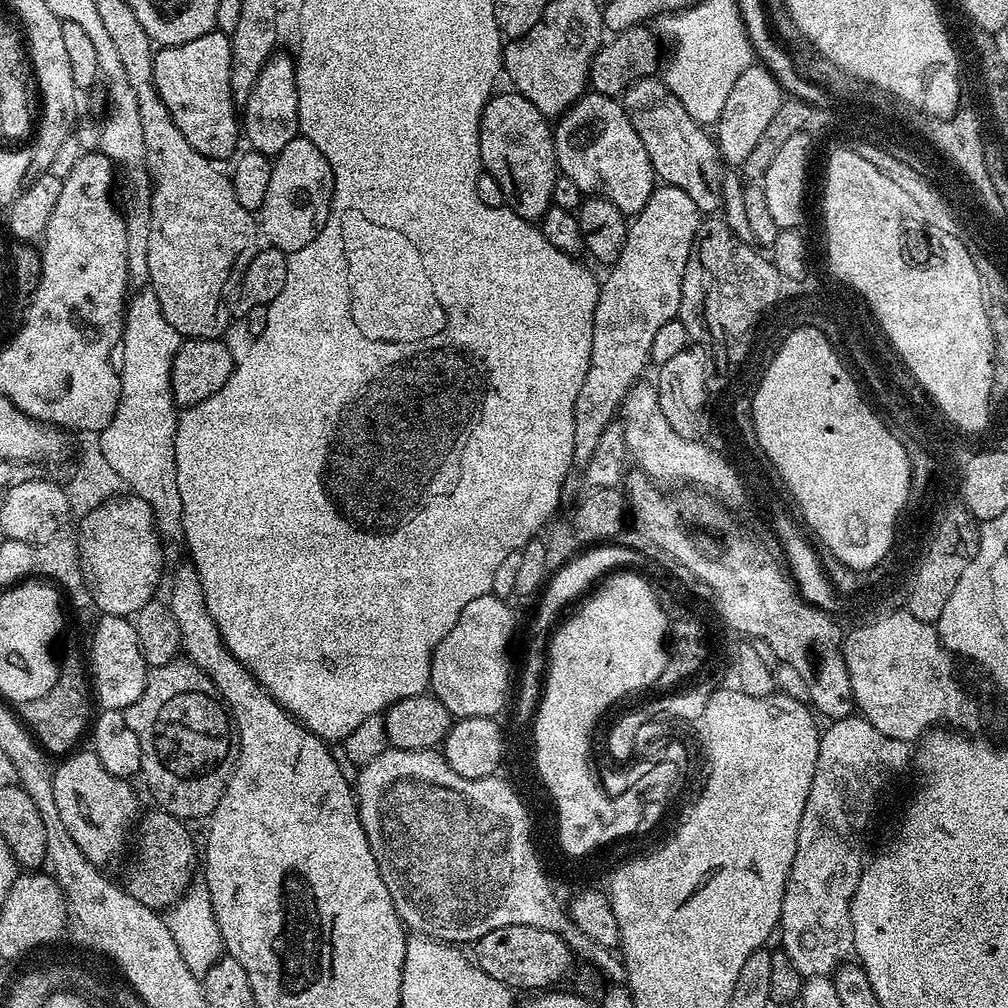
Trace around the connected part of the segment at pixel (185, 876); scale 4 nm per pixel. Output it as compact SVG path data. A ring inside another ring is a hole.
M152 810L152 813L149 814L148 817L141 819L138 824L138 832L140 828L140 865L137 866L136 869L132 872L132 877L126 881L126 887L128 889L128 893L132 895L134 898L138 898L138 902L142 902L148 908L155 908L157 910L167 910L172 907L173 904L176 903L177 900L180 899L181 896L184 895L185 892L188 891L190 887L190 881L193 879L192 871L197 871L198 868L198 844L192 841L192 836L188 833L189 825L185 823L185 821L180 820L177 816L171 816L170 814L166 814L165 812L159 810Z

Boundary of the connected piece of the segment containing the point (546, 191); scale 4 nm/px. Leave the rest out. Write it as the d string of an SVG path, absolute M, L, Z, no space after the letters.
M515 90L507 91L497 91L489 96L480 115L480 163L483 171L490 173L498 186L502 186L505 205L524 220L538 222L544 217L546 210L553 207L552 195L558 175L554 132L550 127L549 117L543 116L534 106L534 102Z

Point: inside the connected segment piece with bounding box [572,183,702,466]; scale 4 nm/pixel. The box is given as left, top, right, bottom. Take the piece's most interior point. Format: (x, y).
(643, 290)

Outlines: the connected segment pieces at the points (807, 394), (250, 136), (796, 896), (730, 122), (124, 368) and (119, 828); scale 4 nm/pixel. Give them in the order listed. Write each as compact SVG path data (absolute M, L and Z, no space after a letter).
M796 332L796 336L787 336L779 341L779 348L767 364L764 375L760 377L757 388L758 427L760 428L760 442L768 448L769 455L776 459L777 474L780 476L783 487L792 491L804 520L812 529L811 535L824 536L824 542L832 544L832 552L840 556L840 560L848 560L848 564L856 564L856 568L864 568L864 564L872 564L872 560L880 560L880 552L888 548L888 538L892 536L892 519L896 516L896 509L904 507L904 488L908 488L908 464L904 464L904 452L900 452L900 444L876 424L876 416L860 404L860 396L856 396L856 388L852 388L852 380L848 380L848 372L840 368L840 360L832 356L832 348L824 344L824 336L820 332Z
M273 54L262 66L250 98L242 106L242 136L247 147L254 152L274 158L298 135L298 86L296 62L290 55Z
M859 714L833 720L827 726L829 728L825 727L820 733L818 766L814 766L814 782L810 782L806 810L802 810L802 822L798 822L798 842L782 898L782 914L778 925L779 947L788 955L790 962L798 966L800 975L805 978L831 977L853 955L854 930L850 906L866 863L864 835L868 832L868 823L872 820L872 811L876 808L880 791L910 764L909 741L886 738L882 730L874 730L874 726L870 726L870 722Z
M753 62L746 70L742 70L742 75L730 89L726 106L722 106L722 114L714 125L715 144L719 148L720 158L725 165L741 166L745 162L754 146L761 141L766 126L773 121L774 114L785 99L785 91L775 80L774 74L764 65Z
M151 287L139 289L127 301L124 314L124 335L118 345L118 371L120 373L120 397L118 410L114 410L114 418L110 426L99 433L98 443L118 478L122 478L125 489L131 495L142 498L152 508L152 517L156 519L156 530L165 541L184 539L184 511L182 498L178 494L178 474L174 462L174 438L176 437L176 421L178 405L172 399L172 359L178 354L182 338L170 322L166 322L166 314L162 314L162 306L158 306L158 298Z
M81 750L73 751L71 754L65 755L64 760L59 765L55 765L54 771L52 773L52 785L54 786L54 803L58 806L58 814L62 818L62 822L66 825L66 830L70 830L70 838L74 838L74 843L78 845L78 850L82 850L82 854L86 854L86 858L90 858L90 862L94 862L97 866L105 866L104 864L112 864L120 855L124 852L124 847L128 844L128 831L133 831L134 825L137 823L138 815L136 816L136 811L139 810L140 804L136 801L136 792L131 788L129 781L127 779L121 778L119 776L111 776L106 770L106 766L102 766L102 762L98 762L95 752L91 750L85 750L85 752L80 752Z

